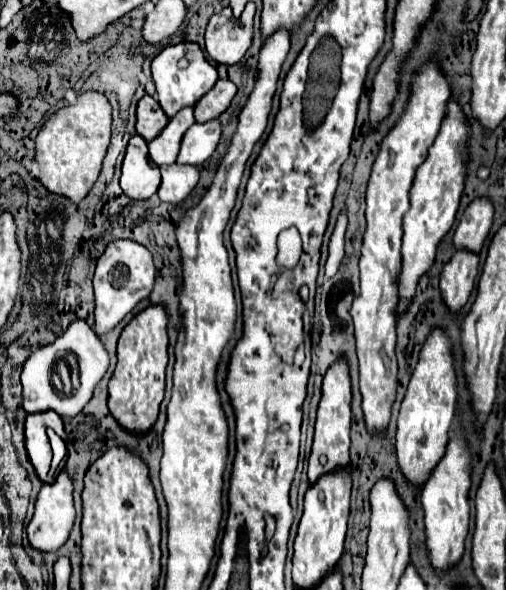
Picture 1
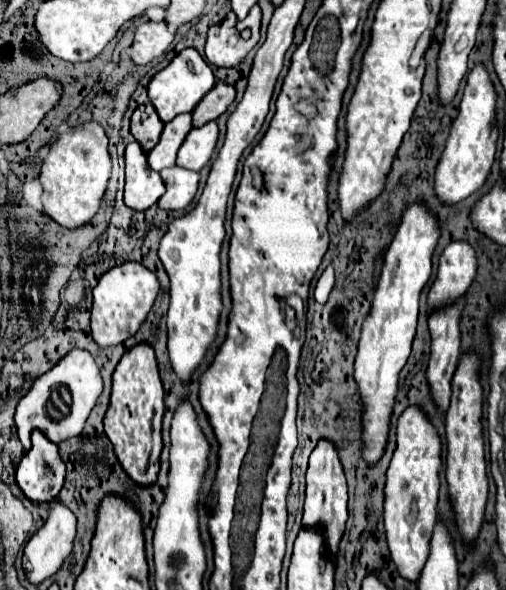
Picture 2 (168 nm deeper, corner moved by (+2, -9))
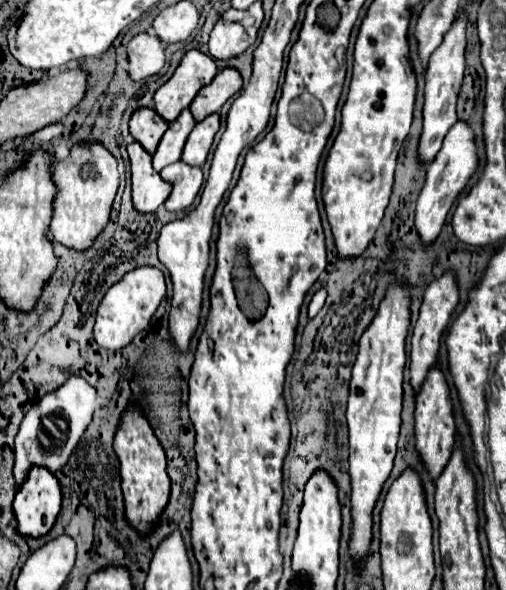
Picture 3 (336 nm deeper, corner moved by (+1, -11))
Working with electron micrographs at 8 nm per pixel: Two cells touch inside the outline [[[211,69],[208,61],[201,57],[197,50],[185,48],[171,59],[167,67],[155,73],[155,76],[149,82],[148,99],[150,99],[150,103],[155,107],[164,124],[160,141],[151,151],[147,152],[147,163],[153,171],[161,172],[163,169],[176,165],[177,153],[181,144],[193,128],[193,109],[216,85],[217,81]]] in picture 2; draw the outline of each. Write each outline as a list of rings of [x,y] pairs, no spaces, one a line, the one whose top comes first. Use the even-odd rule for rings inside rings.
[[[185,48],[171,59],[169,65],[155,73],[148,84],[148,99],[157,110],[163,124],[173,120],[176,115],[193,112],[207,93],[216,85],[210,64],[194,48]]]
[[[192,112],[176,115],[173,120],[164,124],[160,141],[147,152],[147,163],[153,171],[161,172],[176,165],[177,153],[191,128]]]

